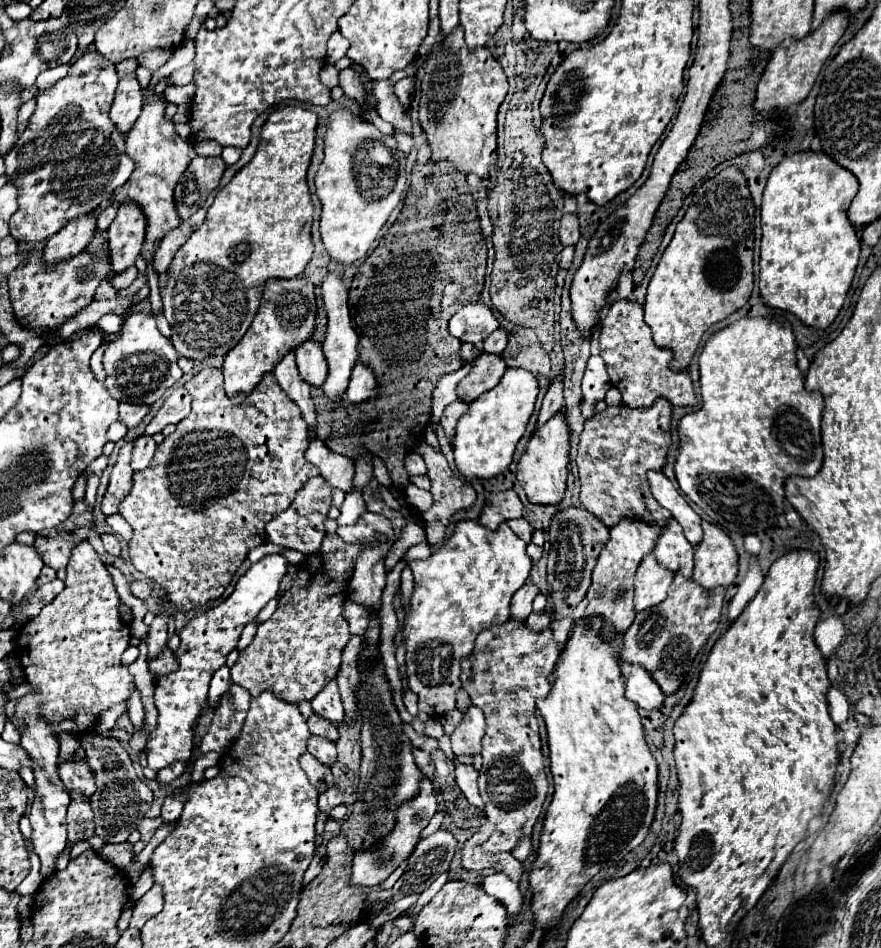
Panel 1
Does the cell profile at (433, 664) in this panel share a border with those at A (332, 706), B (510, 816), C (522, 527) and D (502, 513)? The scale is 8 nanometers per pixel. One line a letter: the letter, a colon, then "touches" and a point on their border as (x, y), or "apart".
A: apart
B: touches (473, 647)
C: touches (516, 534)
D: touches (490, 529)

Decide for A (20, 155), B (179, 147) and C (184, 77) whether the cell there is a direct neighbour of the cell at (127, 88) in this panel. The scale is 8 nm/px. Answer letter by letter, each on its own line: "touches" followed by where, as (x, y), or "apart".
A: touches (110, 108)
B: touches (139, 113)
C: apart

